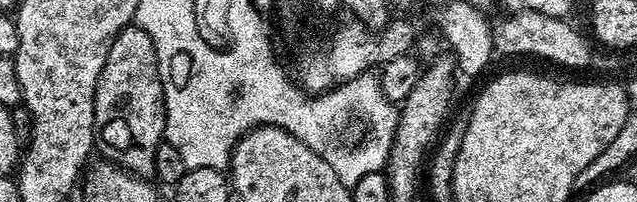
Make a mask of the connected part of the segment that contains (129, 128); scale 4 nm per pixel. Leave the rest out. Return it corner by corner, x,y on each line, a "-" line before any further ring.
137,25
127,27
113,41
109,57
105,57
105,69
95,90
95,147
104,160
124,167
132,175
151,177
155,174
153,157
157,157
157,145
164,142
163,130
167,124
167,106
163,100
163,82
159,76
159,62
153,41
145,29

